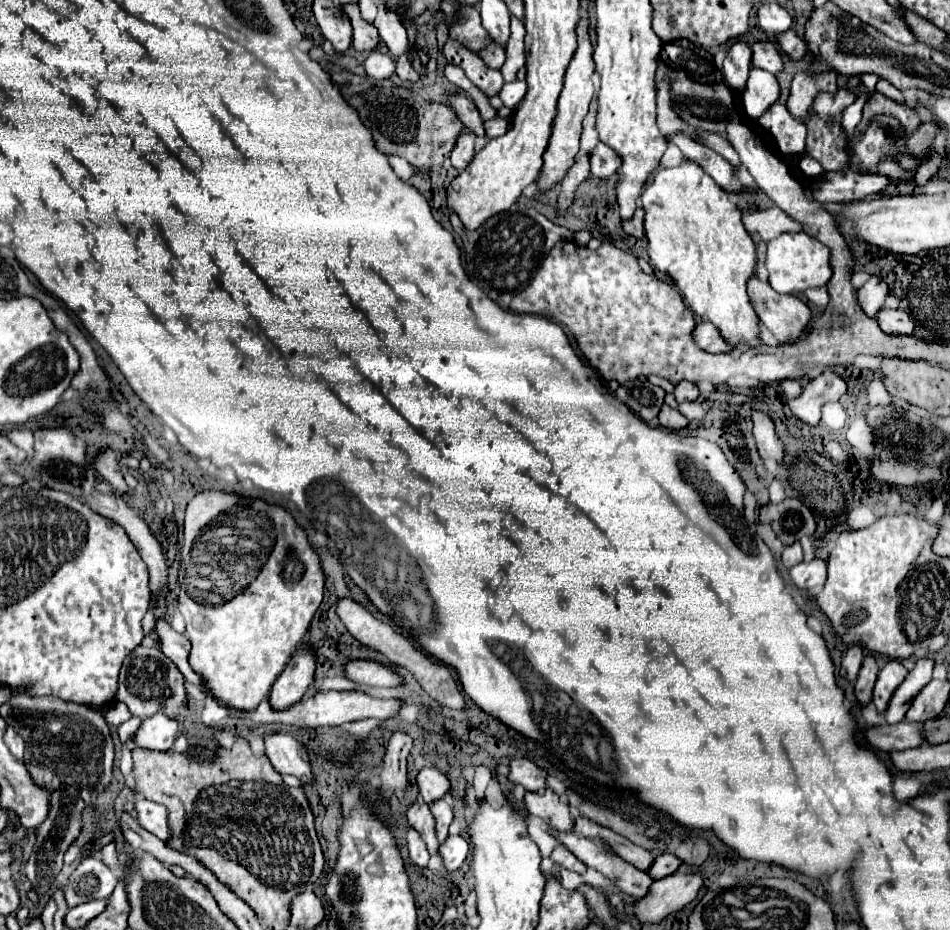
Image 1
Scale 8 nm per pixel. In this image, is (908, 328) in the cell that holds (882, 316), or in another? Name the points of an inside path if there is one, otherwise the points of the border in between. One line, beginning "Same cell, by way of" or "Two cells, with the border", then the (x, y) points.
Same cell, by way of (891, 321)

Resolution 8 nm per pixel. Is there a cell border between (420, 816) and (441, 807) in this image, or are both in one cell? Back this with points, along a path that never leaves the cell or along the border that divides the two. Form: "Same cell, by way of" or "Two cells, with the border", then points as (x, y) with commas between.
Two cells, with the border (429, 805), (430, 810), (432, 811), (432, 814), (435, 818), (435, 831), (437, 839), (440, 843)

